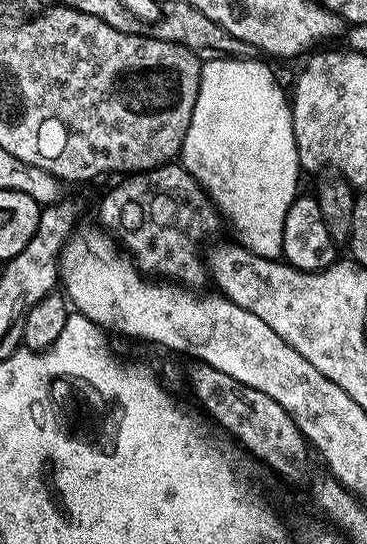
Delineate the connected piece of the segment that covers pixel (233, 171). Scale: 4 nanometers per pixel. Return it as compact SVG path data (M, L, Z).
M218 57L202 62L197 103L185 135L181 164L207 192L222 220L235 228L238 244L275 259L283 247L285 215L297 196L301 166L288 94L283 94L275 82L274 71L253 57Z

